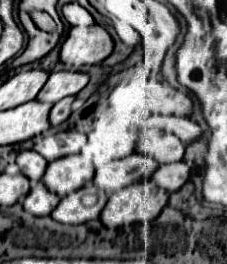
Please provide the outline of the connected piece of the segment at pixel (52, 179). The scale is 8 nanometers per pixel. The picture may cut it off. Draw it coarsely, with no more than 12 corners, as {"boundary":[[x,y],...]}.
{"boundary":[[68,155],[48,163],[42,179],[64,197],[90,183],[92,161]]}

